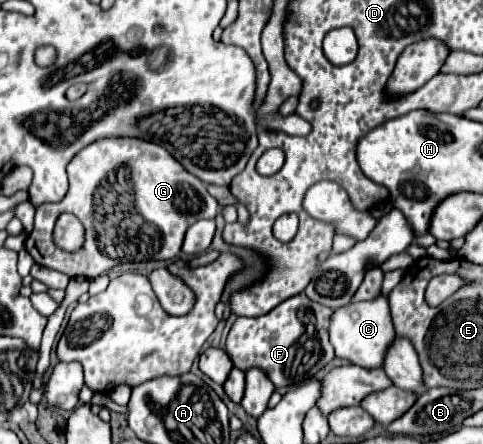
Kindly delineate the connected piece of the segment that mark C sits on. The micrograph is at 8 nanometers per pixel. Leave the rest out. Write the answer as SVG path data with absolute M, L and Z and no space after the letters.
M380 293L376 299L348 303L346 307L334 309L332 317L330 317L328 333L330 333L330 343L334 347L336 357L346 359L346 361L366 367L366 369L382 367L382 355L386 353L390 339L394 339L394 327L392 327L388 299Z

